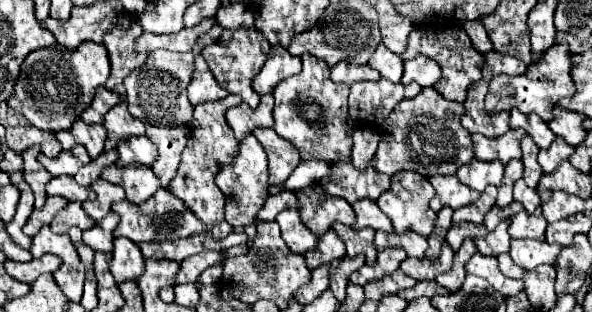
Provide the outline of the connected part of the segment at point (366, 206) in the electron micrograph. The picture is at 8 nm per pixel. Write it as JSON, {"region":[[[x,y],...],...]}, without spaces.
{"region":[[[361,199],[361,201],[353,203],[353,209],[355,209],[355,213],[357,213],[357,221],[353,223],[353,229],[371,227],[371,229],[375,229],[375,231],[393,233],[391,219],[377,207],[375,201],[371,201],[371,199]]]}

